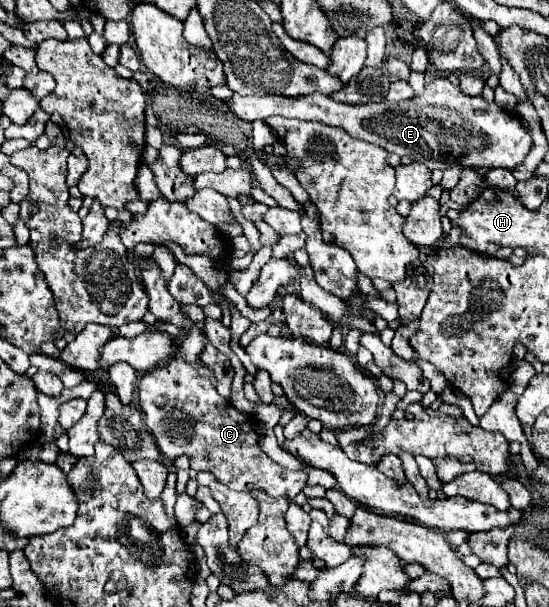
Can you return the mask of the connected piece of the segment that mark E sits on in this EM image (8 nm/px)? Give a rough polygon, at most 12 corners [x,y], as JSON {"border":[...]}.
{"border":[[447,81],[405,103],[321,93],[241,97],[271,115],[343,127],[431,171],[515,169],[533,139],[517,113]]}

